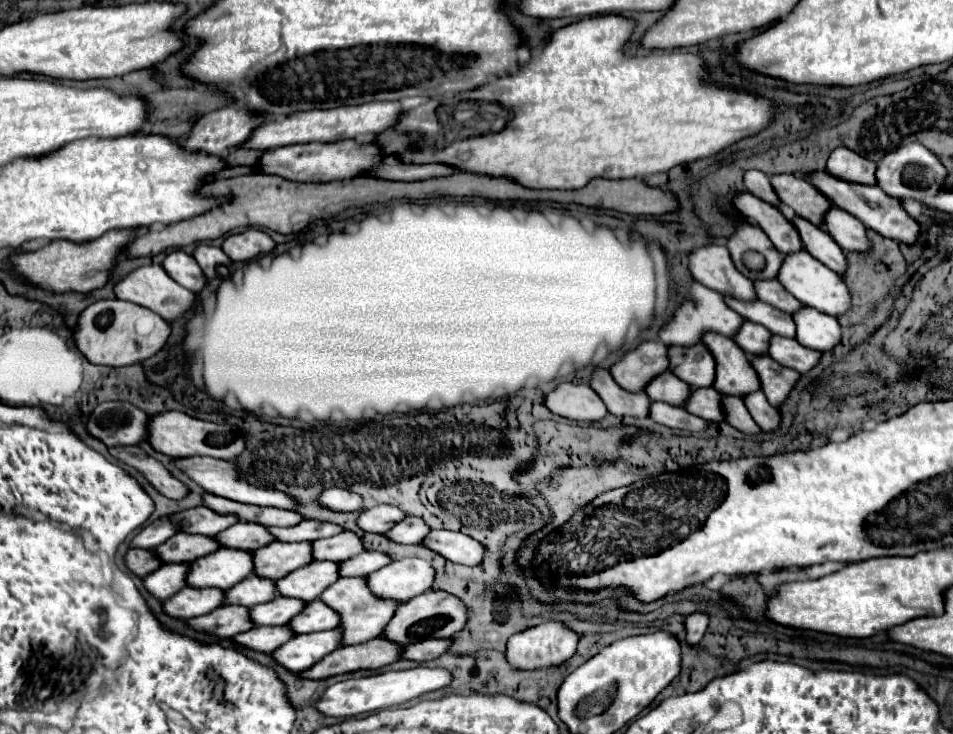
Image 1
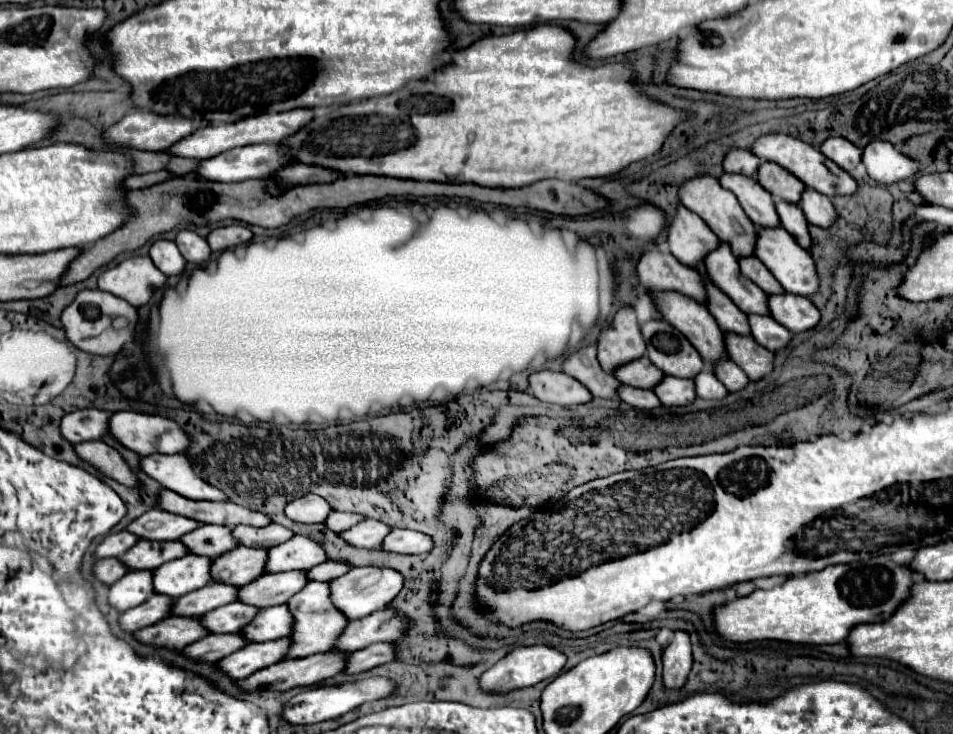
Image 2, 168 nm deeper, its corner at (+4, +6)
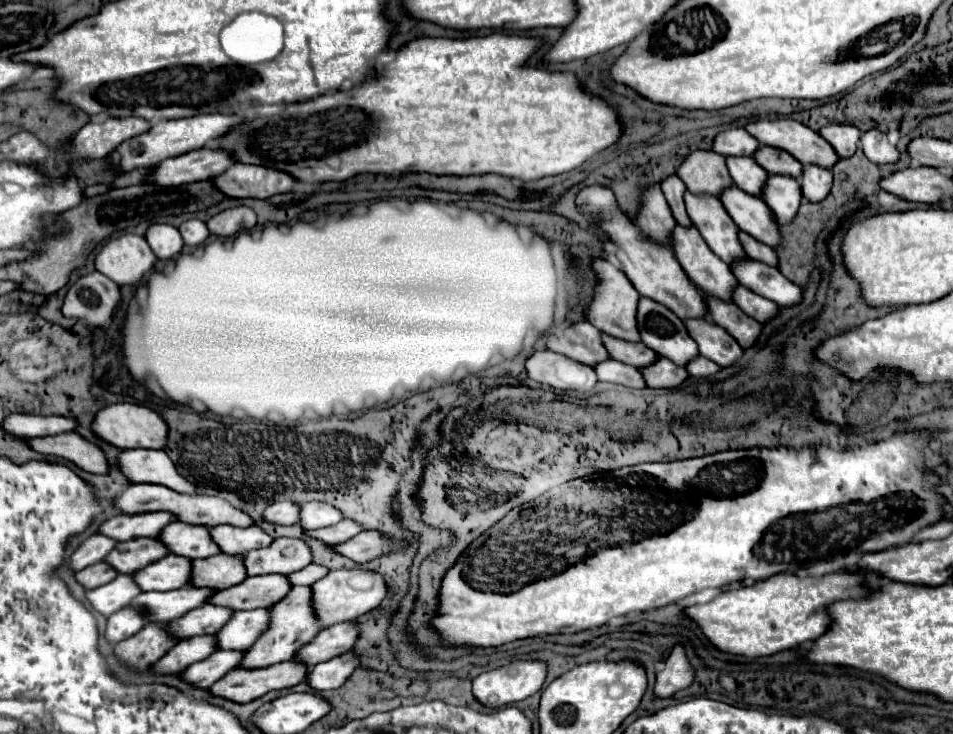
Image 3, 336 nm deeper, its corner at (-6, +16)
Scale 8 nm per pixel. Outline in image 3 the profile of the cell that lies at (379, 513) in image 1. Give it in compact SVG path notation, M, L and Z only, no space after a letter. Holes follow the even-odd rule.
M305 502L299 508L301 508L301 512L299 512L299 526L305 528L305 530L333 526L333 524L337 524L343 518L335 508L329 508L329 504Z

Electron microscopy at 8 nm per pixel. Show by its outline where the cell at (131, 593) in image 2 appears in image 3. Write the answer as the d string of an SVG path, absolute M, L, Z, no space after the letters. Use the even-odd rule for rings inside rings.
M117 576L115 580L111 580L105 586L87 590L85 598L93 606L95 612L99 612L103 616L111 616L113 612L125 608L129 604L129 600L133 600L139 592L141 590L137 586L133 586L131 576Z

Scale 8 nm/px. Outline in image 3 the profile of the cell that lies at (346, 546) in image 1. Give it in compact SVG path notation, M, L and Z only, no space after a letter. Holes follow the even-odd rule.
M279 538L271 546L247 552L243 566L247 576L261 574L283 574L289 576L311 564L311 552L303 540L297 538Z

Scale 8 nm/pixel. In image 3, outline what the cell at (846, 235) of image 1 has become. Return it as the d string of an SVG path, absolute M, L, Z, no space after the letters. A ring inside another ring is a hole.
M817 164L803 166L801 190L809 202L821 202L829 194L831 184L833 184L833 174L829 168L821 168Z

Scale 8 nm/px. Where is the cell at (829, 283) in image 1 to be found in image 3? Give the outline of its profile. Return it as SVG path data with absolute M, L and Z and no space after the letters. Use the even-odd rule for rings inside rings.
M733 186L725 188L719 198L739 230L751 234L753 238L757 238L769 246L775 246L781 242L777 222L771 218L769 210L765 208L765 202L761 198L749 196Z

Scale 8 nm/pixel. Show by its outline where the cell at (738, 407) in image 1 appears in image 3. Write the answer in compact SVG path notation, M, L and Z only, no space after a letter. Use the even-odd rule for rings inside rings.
M695 356L693 360L689 360L689 364L685 366L685 370L689 372L689 376L703 380L703 378L713 376L713 374L719 372L721 368L719 368L715 362L711 362L709 358L705 358L705 356Z

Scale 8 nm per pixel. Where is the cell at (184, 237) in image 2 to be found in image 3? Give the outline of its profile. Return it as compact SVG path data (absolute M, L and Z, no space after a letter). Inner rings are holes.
M193 218L193 220L187 220L179 226L179 232L181 232L181 238L183 238L183 244L187 246L199 246L203 244L207 238L209 238L209 230L205 228L205 222Z

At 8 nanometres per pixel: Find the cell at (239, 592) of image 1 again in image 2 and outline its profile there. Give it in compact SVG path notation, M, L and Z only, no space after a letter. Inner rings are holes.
M209 582L207 586L175 600L173 616L203 616L209 610L239 600L239 586L225 582Z

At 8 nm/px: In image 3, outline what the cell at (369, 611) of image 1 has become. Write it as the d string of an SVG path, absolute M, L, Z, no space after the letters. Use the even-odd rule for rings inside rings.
M291 588L285 598L271 606L267 630L245 650L239 668L253 670L293 660L293 652L297 652L297 648L301 648L305 640L313 640L313 636L317 636L317 630L321 628L317 624L317 618L313 616L313 606L309 604L309 588Z

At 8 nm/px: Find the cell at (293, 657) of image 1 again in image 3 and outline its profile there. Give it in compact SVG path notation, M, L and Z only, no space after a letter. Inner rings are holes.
M215 650L209 658L191 664L183 674L181 680L195 686L195 688L209 688L213 682L217 682L221 676L225 676L229 670L237 668L241 662L243 652L225 652Z

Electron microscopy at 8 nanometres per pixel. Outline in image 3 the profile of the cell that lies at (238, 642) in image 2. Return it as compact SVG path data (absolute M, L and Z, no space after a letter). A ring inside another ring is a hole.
M193 636L189 640L177 642L163 658L153 666L153 674L181 674L187 666L205 660L215 652L215 636Z

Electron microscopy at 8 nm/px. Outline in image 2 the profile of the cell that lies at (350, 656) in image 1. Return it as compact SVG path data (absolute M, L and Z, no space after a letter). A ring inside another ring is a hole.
M329 650L321 654L313 654L307 658L291 658L277 662L275 666L263 668L251 674L245 680L239 680L243 690L255 690L259 686L267 686L271 690L289 690L295 686L313 686L325 678L337 676L347 668L347 652Z

